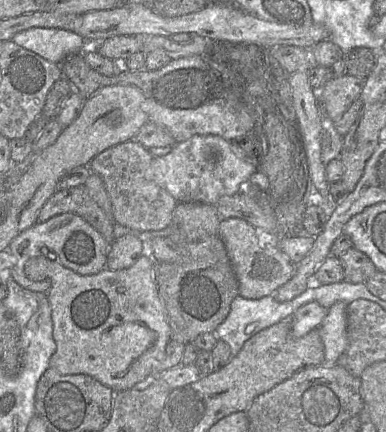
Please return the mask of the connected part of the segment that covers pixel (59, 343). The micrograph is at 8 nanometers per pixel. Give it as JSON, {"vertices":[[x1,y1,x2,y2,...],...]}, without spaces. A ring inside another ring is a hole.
{"vertices":[[42,248,39,256,30,258,24,266,25,274,34,281,49,279,51,287,47,298,51,307,55,353,50,367,63,375,89,375,114,392,132,389,156,371,165,357,171,338,166,309,159,295,155,260,147,253,141,255,129,268,110,270,107,267,93,275,81,275,61,265,55,254]]}

